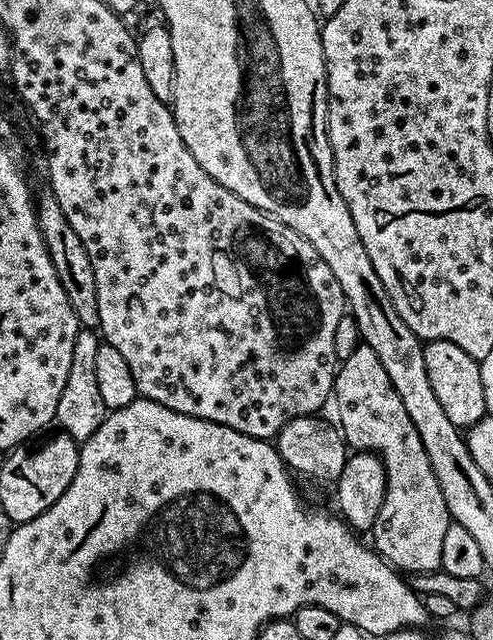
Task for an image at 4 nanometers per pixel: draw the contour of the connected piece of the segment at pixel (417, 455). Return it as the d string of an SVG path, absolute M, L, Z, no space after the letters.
M358 342L351 357L340 360L333 380L332 398L337 399L337 418L340 433L354 452L372 451L385 466L385 496L383 509L373 523L372 546L378 555L398 572L427 573L441 570L443 537L447 534L449 510L443 501L435 469L427 461L427 449L419 441L419 432L407 414L407 408L395 393L391 377L387 377L383 364L375 352Z

